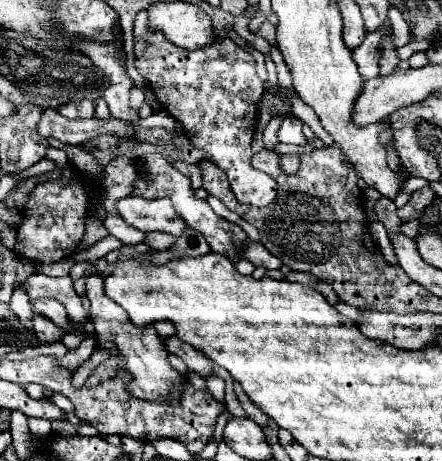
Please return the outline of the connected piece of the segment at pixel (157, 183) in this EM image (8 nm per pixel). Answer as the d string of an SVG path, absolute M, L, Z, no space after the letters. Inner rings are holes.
M144 154L140 158L138 172L136 172L136 180L134 180L134 186L132 186L132 192L130 194L132 196L146 198L146 200L170 198L172 204L174 204L174 210L178 212L178 216L188 224L188 228L198 230L206 238L206 242L210 244L210 248L214 252L226 254L226 256L230 256L230 260L236 260L238 258L236 248L232 248L232 236L234 236L234 240L244 240L246 232L240 226L236 226L236 224L232 224L232 222L216 216L214 210L210 208L210 204L206 200L200 200L196 196L196 192L194 192L194 188L190 184L190 178L184 176L178 168L174 168L168 162L168 158L164 158L162 154Z

